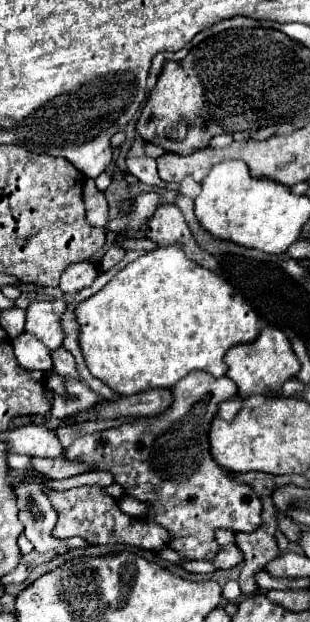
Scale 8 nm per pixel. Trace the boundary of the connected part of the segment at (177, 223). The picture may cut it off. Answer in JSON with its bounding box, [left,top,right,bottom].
[146,203,218,271]

